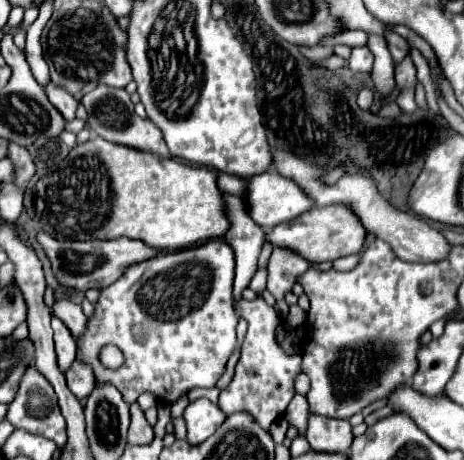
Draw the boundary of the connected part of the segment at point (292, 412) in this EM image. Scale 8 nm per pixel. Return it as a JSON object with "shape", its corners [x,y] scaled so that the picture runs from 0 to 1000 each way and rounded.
{"shape":[[[638,859],[638,863],[625,872],[612,907],[616,907],[616,915],[621,915],[625,924],[634,924],[651,946],[659,946],[659,907],[664,907],[664,872],[659,872],[659,863],[655,863],[655,859]]]}

